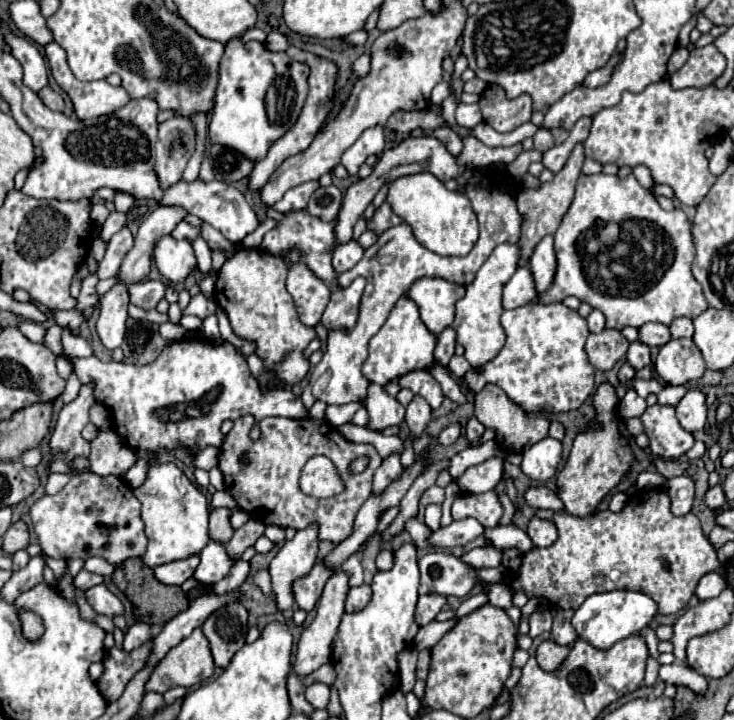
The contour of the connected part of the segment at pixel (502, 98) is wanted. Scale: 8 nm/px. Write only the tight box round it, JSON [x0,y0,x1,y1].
[479,84,533,132]

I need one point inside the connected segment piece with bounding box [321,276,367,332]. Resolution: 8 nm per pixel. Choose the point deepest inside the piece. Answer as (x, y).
(341, 313)

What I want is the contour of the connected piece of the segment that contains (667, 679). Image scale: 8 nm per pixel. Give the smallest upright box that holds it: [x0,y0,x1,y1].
[659,661,705,694]

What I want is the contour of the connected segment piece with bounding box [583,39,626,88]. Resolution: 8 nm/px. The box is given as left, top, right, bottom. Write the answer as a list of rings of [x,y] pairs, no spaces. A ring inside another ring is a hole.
[[[626,39],[620,40],[619,44],[617,45],[617,50],[607,62],[607,64],[603,66],[603,68],[597,68],[595,72],[587,74],[587,78],[585,78],[583,86],[589,86],[589,88],[597,88],[597,86],[603,86],[603,84],[607,84],[607,82],[611,80],[611,74],[613,74],[613,69],[615,65],[619,62],[625,47]]]

